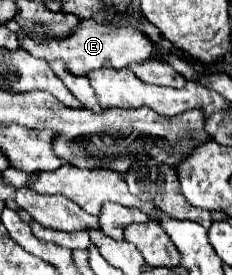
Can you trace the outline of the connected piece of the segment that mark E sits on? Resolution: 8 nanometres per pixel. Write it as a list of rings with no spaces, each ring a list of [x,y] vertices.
[[[83,19],[81,25],[73,31],[73,35],[65,41],[49,41],[49,43],[33,43],[25,31],[19,31],[19,43],[23,49],[27,49],[33,57],[39,59],[63,59],[73,75],[85,75],[93,69],[101,67],[113,67],[113,69],[125,69],[129,65],[141,65],[153,57],[155,43],[135,27],[119,27],[119,25],[101,25],[91,19]]]

